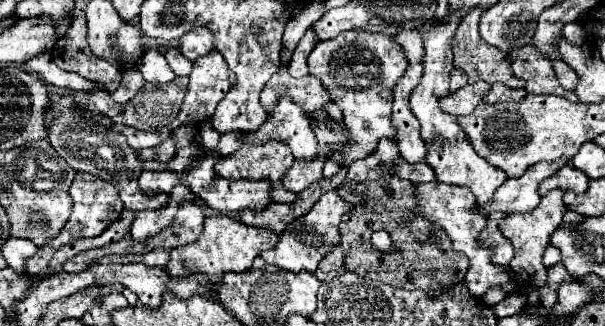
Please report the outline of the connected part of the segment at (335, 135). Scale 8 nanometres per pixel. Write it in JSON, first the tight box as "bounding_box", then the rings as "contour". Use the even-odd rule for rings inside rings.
{"bounding_box":[312,118,348,160],"contour":[[[330,118],[330,122],[316,120],[312,124],[312,130],[318,140],[318,158],[315,160],[328,160],[330,154],[338,152],[348,140],[348,130],[346,130],[344,122],[334,122],[332,118]],[[326,146],[330,146],[330,150]]]}

